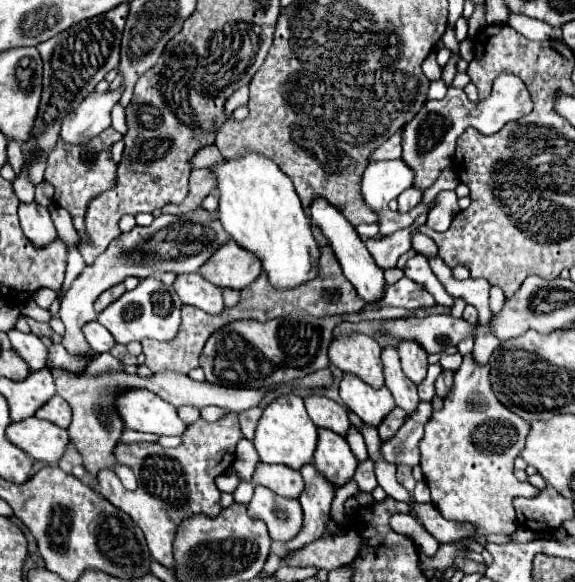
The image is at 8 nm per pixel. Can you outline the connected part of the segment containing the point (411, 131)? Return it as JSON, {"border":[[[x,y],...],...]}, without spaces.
{"border":[[[507,73],[495,79],[493,91],[485,101],[471,103],[463,89],[449,89],[443,99],[427,101],[423,109],[415,115],[415,119],[403,127],[403,133],[401,133],[403,135],[401,137],[401,147],[403,147],[401,159],[415,173],[413,187],[417,187],[419,191],[425,191],[437,181],[441,171],[451,165],[455,141],[467,127],[475,127],[483,133],[497,133],[501,125],[525,117],[531,109],[533,109],[533,103],[531,103],[529,91],[525,89],[525,83],[521,83],[519,77],[507,75]]]}

